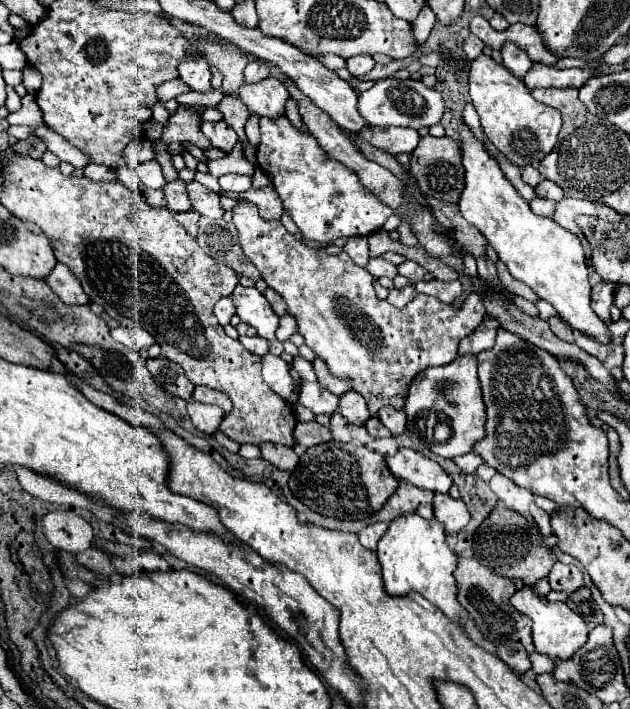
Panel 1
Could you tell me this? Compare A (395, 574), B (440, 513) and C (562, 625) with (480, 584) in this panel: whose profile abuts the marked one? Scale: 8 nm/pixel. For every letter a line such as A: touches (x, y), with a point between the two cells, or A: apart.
A: touches (457, 585)
B: apart
C: touches (525, 615)

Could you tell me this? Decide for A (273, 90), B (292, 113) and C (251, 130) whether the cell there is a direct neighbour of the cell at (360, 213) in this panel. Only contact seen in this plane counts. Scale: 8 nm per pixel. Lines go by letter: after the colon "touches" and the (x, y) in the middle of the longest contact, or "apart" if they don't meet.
A: touches (273, 118)
B: touches (293, 125)
C: touches (260, 133)

